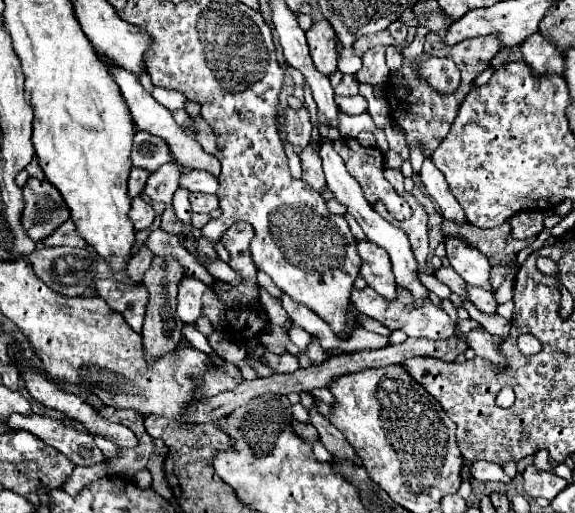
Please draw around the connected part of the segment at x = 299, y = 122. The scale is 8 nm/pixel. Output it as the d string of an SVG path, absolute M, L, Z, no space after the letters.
M301 107L299 111L293 109L285 109L285 129L287 129L287 139L293 147L307 147L309 139L311 139L311 121L309 121L309 111L305 107Z

